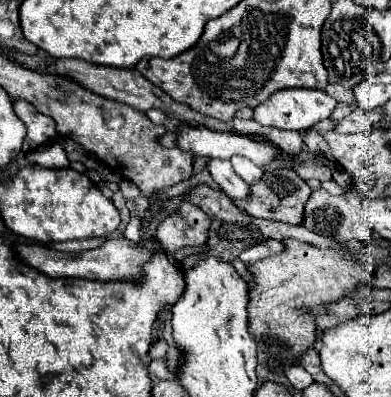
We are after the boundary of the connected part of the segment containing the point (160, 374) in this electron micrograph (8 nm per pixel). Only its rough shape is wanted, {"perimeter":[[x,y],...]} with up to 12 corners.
{"perimeter":[[152,360],[148,372],[154,380],[172,380],[166,360]]}

